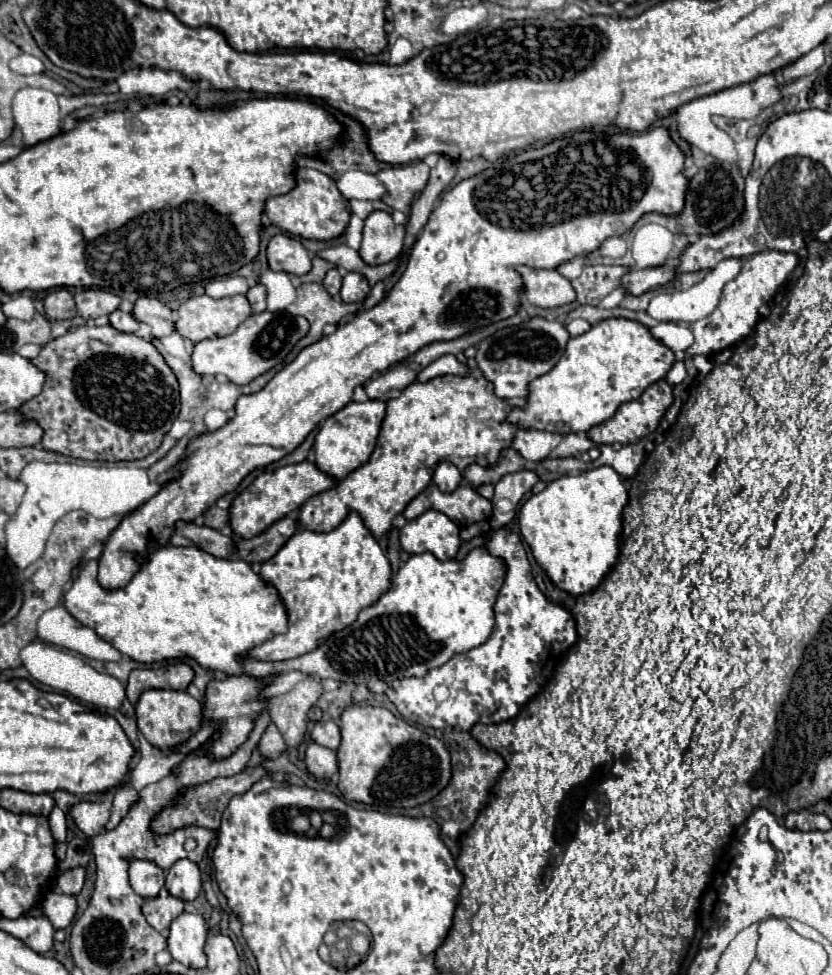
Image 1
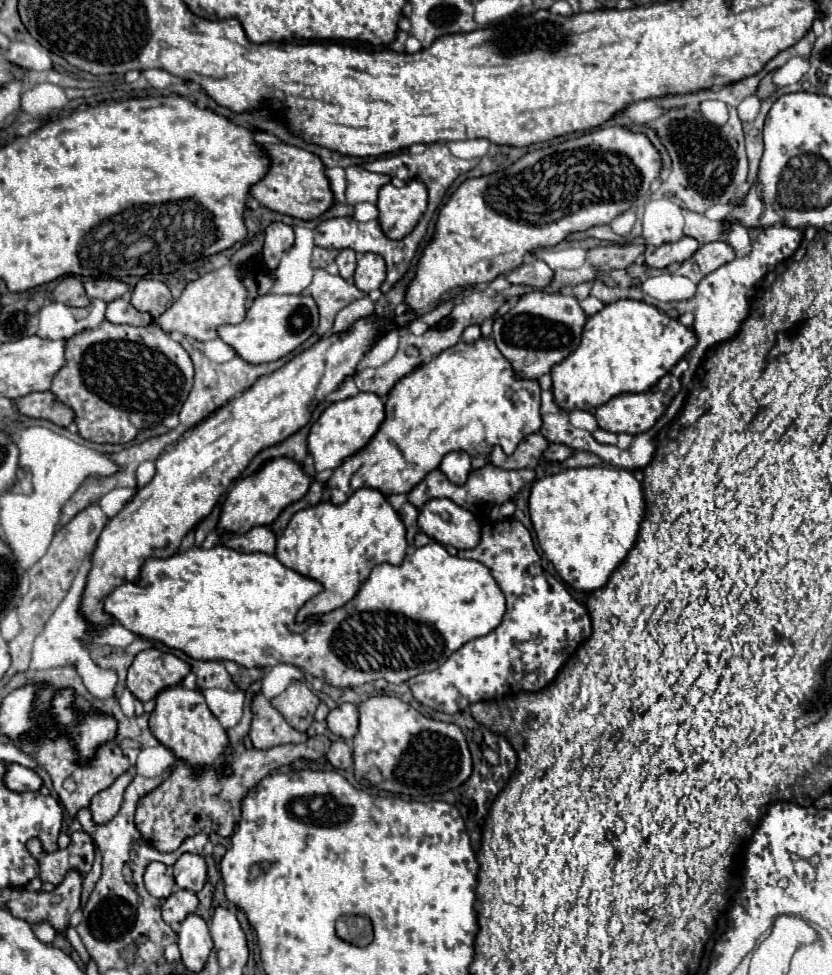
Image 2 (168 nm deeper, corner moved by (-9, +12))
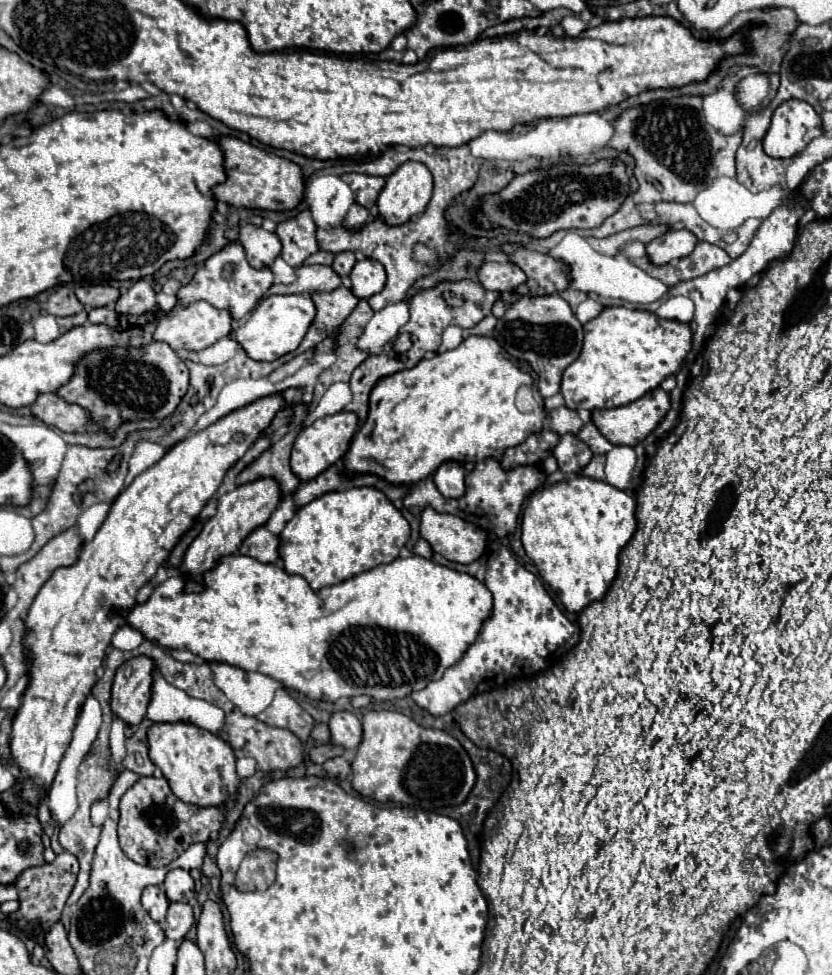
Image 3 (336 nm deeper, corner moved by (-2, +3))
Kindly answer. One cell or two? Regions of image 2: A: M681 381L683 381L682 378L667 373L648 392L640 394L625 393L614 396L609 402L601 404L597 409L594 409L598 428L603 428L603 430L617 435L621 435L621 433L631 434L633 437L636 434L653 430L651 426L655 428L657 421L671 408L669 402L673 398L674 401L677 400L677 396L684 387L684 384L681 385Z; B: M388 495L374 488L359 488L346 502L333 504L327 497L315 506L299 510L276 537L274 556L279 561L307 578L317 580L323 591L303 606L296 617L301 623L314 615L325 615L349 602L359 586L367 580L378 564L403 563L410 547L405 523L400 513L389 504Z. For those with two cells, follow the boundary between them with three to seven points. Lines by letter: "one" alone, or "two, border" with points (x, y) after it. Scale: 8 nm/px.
A: one
B: one

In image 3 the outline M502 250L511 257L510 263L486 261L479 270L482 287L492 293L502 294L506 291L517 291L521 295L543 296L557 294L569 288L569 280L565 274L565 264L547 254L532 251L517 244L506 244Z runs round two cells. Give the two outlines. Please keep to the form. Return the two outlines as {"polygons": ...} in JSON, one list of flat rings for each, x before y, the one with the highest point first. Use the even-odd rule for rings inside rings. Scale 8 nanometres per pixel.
{"polygons":[[[506,244,502,250,526,273,526,283,516,290,521,295,551,295,569,288,565,264,560,260,517,244]],[[486,261,478,273,482,287,492,293,513,292,527,280,526,273,512,262,501,264]]]}

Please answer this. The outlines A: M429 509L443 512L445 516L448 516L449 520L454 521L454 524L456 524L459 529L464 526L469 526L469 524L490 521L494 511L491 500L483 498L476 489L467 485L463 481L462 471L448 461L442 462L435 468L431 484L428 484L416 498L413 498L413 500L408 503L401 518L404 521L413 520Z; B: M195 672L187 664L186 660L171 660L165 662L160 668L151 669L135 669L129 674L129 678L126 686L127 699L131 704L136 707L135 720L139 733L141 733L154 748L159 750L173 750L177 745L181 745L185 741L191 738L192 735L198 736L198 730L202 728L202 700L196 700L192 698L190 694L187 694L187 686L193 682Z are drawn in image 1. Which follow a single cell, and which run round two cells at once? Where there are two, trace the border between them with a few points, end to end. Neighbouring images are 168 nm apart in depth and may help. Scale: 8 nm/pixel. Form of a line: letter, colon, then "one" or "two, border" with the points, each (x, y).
A: two, border (463, 482), (448, 492), (442, 491), (431, 483)
B: two, border (184, 691), (148, 688), (139, 696), (135, 704)

